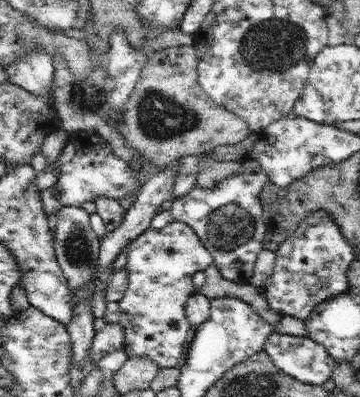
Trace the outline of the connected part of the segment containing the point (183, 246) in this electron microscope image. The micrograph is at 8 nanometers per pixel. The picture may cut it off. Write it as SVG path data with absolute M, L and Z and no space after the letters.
M177 221L159 230L149 226L125 251L128 252L127 290L118 300L119 323L124 328L123 350L129 357L147 356L159 368L176 367L192 327L184 309L187 299L197 290L192 278L195 272L204 271L214 262L212 254L188 224Z

